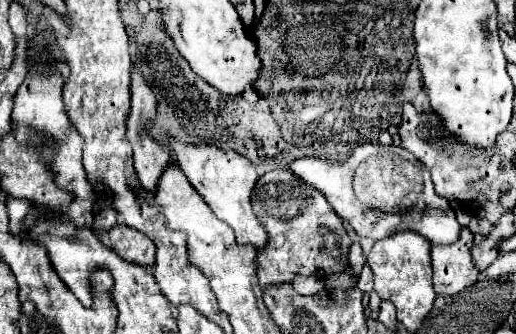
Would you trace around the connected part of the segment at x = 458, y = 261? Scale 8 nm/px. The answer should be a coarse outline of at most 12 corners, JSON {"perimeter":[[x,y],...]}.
{"perimeter":[[463,228],[449,246],[432,245],[437,296],[477,282],[473,234]]}

